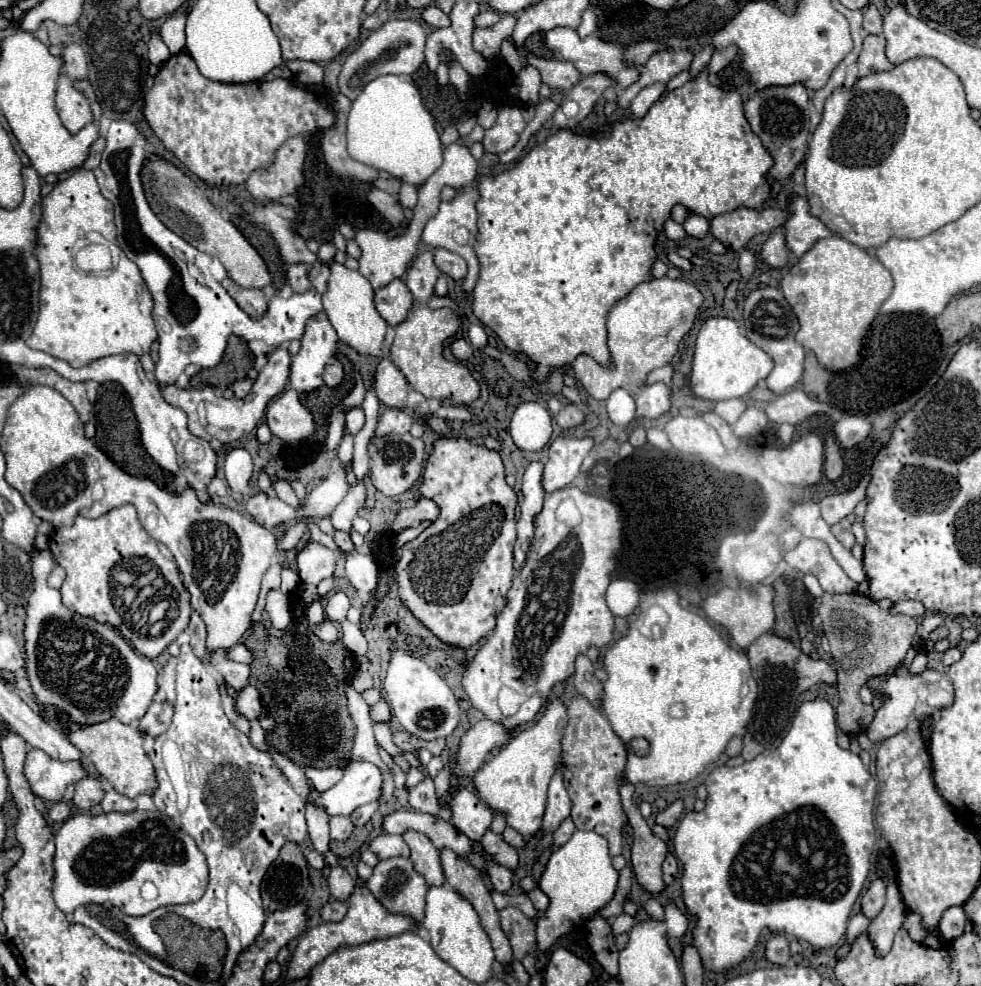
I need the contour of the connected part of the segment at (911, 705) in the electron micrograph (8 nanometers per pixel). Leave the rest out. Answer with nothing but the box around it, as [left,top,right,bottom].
[866,667,954,743]

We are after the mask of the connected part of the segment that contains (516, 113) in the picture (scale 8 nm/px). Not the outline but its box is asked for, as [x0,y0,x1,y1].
[482,105,526,155]

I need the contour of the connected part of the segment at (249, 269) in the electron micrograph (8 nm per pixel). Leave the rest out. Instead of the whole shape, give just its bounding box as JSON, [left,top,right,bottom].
[142,159,272,289]

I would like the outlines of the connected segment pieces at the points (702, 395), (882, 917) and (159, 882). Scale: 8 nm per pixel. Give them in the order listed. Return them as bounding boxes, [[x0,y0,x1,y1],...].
[[688,317,772,401],[868,883,906,957],[52,811,208,917]]

